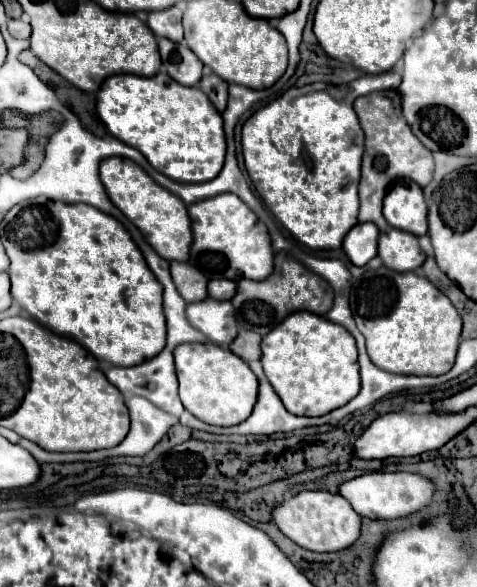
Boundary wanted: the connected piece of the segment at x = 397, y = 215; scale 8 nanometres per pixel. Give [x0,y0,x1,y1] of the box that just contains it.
[384,179,428,237]

